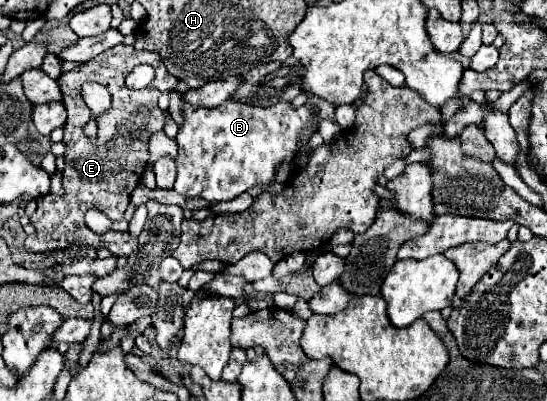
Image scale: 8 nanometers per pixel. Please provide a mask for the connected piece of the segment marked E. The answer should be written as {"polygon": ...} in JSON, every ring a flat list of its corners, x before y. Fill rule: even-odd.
{"polygon":[[117,44,113,46,113,50,105,50,105,54,99,54,87,64,81,64,71,72,65,72,57,82,63,92,63,104,69,114,63,136,63,142,67,144,65,158,69,158,63,170,65,196,47,194,45,198,37,198,37,210,31,216,35,234,25,240,25,250,47,252,57,248,67,248,71,244,77,246,85,244,93,248,107,248,115,256,129,256,133,254,133,250,137,250,137,240,129,232,115,232,115,230,107,234,91,232,85,226,85,212,89,208,95,208,105,212,115,222,123,218,123,210,129,204,129,196,133,188,139,184,149,160,149,152,147,152,149,134,153,134,153,130,163,130,165,126,165,114,159,110,157,98,159,94,173,90,177,78,167,72,157,52,135,50,133,46],[137,64,151,64,157,72,155,80,143,90,131,90,125,86,127,74],[85,82,99,82,111,92,113,98,111,108,95,118,99,124,99,134,95,142,87,140,83,134,83,126,91,118,91,110,81,96,81,86]]}

